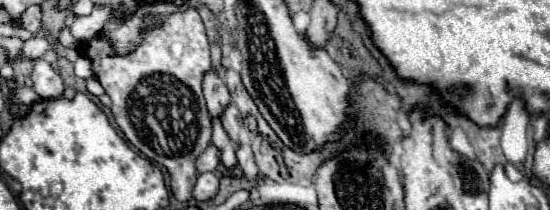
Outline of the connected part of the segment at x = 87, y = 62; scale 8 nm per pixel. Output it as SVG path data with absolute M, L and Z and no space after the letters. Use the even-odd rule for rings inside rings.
M79 55L79 59L75 61L75 75L81 77L81 79L89 79L93 75L91 71L91 59L87 55Z

